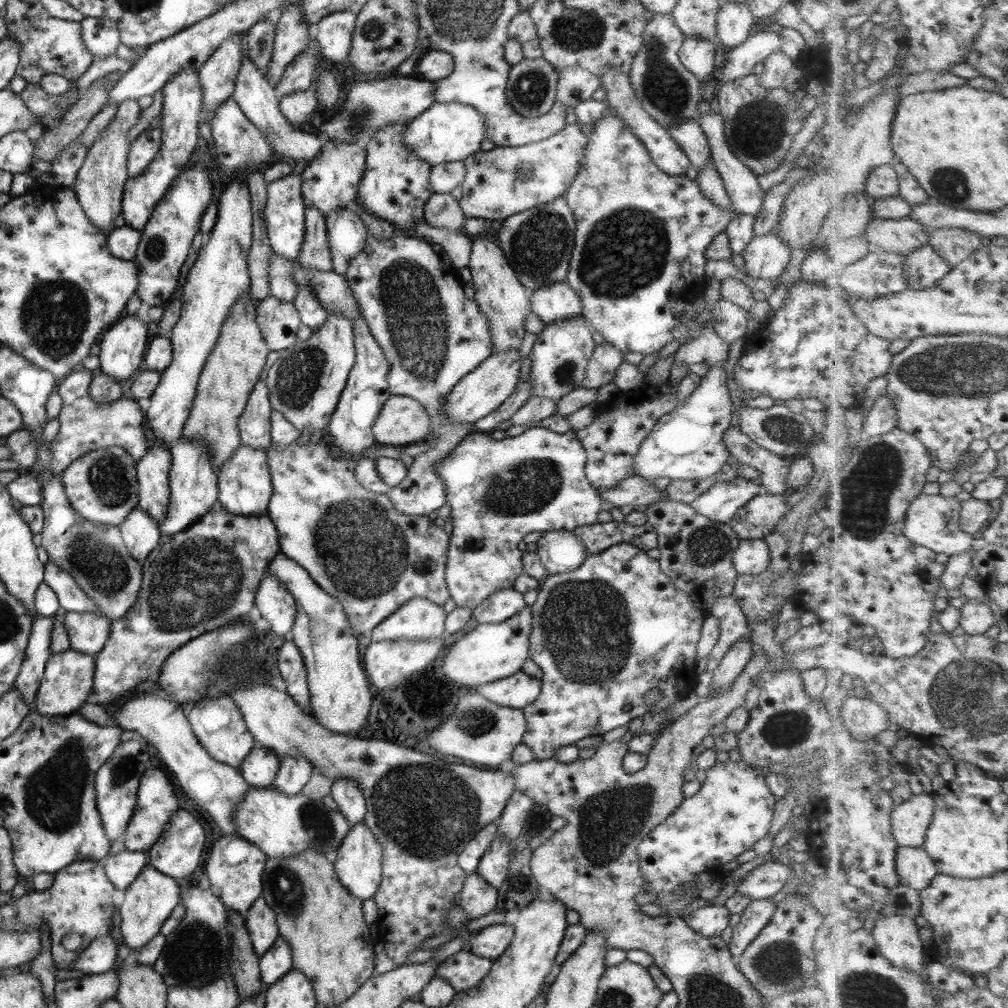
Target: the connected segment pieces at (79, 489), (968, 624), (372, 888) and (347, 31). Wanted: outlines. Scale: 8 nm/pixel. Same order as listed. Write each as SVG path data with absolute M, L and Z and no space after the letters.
M108 446L78 456L58 479L70 505L85 520L118 527L138 503L135 461L120 446Z
M967 599L967 602L960 609L961 611L961 628L965 634L975 636L982 635L996 625L997 620L989 605L984 604L981 600Z
M365 820L351 827L349 832L342 839L339 849L337 849L337 857L333 862L333 868L340 882L340 885L353 898L363 902L368 898L372 898L378 889L381 880L381 846L375 843L375 838L368 831Z
M341 11L321 17L312 30L319 52L324 60L330 60L335 66L345 62L356 14Z

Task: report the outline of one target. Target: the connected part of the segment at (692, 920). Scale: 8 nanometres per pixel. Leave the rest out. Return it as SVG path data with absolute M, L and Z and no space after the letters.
M712 904L696 907L681 921L687 924L693 933L700 934L703 937L717 937L728 926L729 915L730 913L722 904Z

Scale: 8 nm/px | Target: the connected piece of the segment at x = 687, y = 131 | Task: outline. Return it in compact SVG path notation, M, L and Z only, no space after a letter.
M697 119L666 130L685 153L693 168L699 170L710 161L710 148Z

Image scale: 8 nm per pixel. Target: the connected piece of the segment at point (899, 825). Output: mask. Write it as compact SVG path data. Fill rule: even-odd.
M932 792L912 795L911 799L894 807L892 826L900 846L924 847L925 836L932 826L936 806Z

